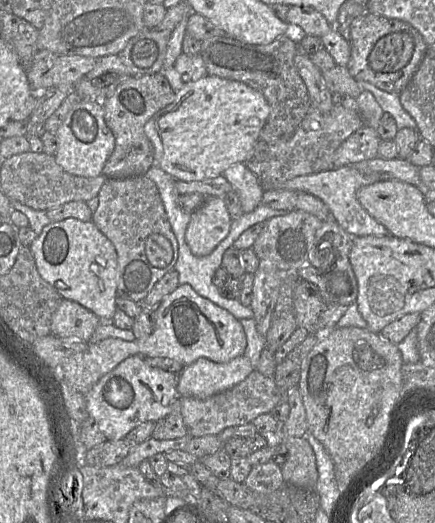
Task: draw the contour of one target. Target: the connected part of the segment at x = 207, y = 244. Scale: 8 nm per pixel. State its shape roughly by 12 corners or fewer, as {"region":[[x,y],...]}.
{"region":[[208,197],[191,215],[185,239],[203,257],[228,236],[225,202]]}

